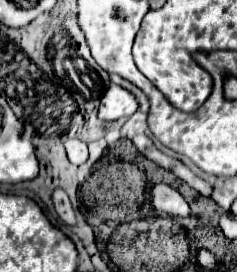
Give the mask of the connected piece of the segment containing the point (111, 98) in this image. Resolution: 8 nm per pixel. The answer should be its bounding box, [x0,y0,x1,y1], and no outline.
[98,84,138,122]

